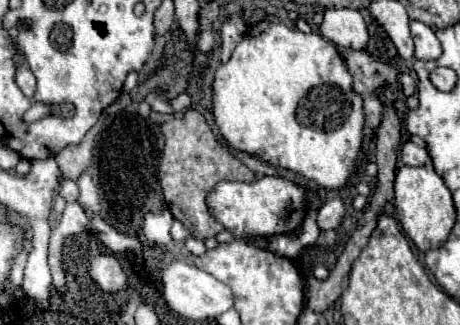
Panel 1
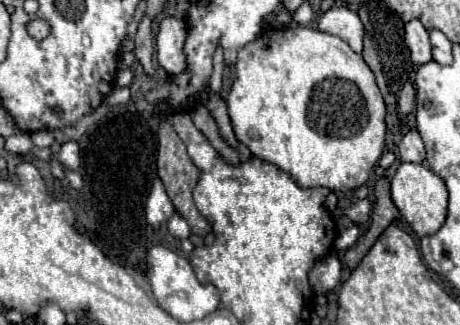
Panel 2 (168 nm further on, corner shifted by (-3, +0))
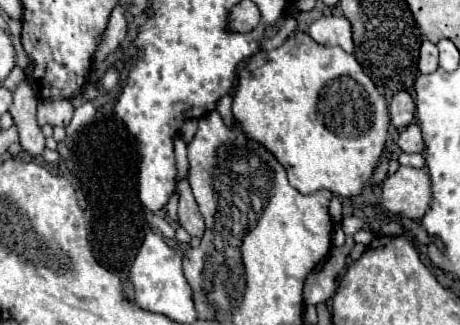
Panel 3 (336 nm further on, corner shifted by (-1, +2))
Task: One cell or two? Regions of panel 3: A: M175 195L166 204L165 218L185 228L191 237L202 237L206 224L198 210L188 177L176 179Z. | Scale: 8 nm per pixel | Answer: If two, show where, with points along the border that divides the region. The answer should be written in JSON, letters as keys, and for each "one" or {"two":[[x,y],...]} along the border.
{"A":{"two":[[175,193],[177,196],[177,223]]}}

